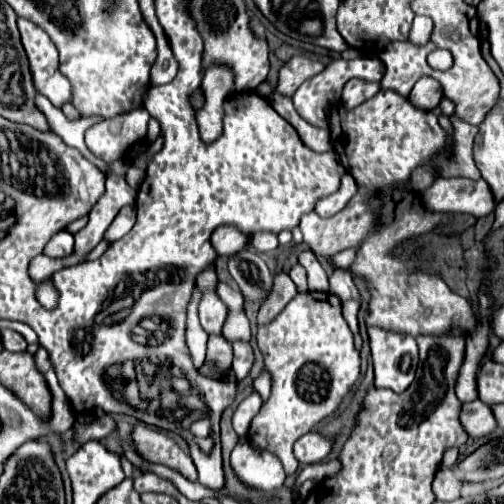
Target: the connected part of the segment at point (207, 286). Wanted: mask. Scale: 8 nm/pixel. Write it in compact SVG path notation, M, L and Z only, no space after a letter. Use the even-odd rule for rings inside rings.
M208 266L206 270L202 270L198 276L196 276L196 284L202 286L204 290L212 290L216 286L218 278L216 278L216 270L214 266Z

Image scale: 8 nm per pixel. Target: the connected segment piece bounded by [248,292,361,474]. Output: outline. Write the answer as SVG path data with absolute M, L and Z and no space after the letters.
M330 292L298 294L274 322L258 326L256 340L272 378L272 394L252 420L248 440L276 454L284 472L294 474L298 468L298 460L292 454L294 442L338 408L352 384L361 377L360 356L352 332L342 318L342 304Z

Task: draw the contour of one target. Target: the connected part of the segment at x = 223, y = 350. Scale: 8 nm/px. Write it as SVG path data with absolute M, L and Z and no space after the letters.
M210 336L204 364L216 372L230 370L230 366L232 366L232 344L228 340L224 340L222 336Z

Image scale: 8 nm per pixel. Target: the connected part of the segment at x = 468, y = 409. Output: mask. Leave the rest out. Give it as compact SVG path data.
M480 400L462 404L460 422L462 422L462 428L466 428L466 434L470 438L480 438L496 428L496 420L494 420L490 406L486 406Z

